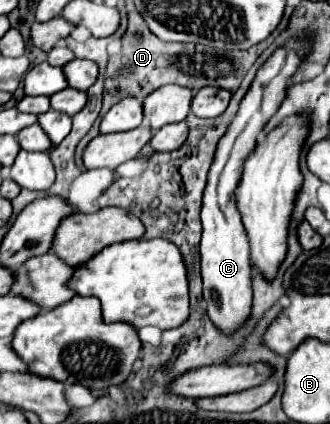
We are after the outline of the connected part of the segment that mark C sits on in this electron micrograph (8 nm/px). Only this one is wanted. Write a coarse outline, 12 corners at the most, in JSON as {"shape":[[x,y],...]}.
{"shape":[[283,43],[219,139],[203,193],[201,277],[225,333],[251,311],[241,163],[309,43]]}

